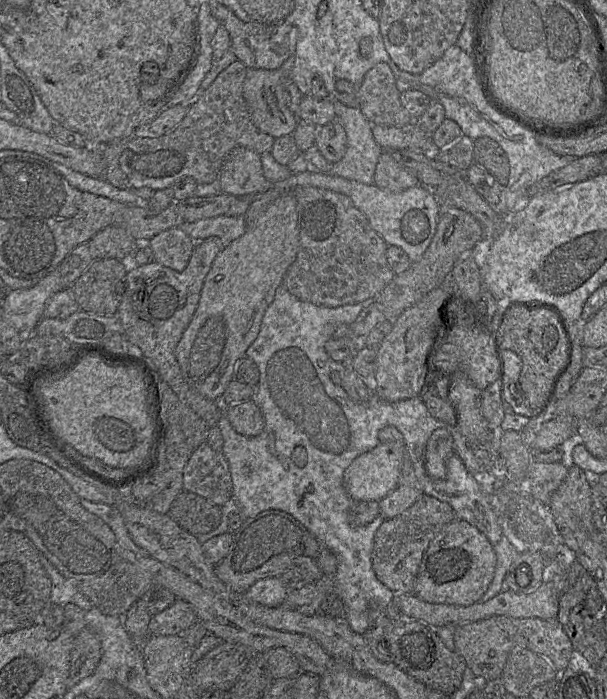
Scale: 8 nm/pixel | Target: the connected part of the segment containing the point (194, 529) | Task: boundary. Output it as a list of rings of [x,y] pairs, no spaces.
[[[183,489],[171,503],[167,515],[183,530],[197,536],[218,527],[221,522],[220,507]]]

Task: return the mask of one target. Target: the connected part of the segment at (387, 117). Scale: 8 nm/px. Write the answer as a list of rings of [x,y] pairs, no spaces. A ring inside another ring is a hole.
[[[378,63],[366,73],[356,95],[359,109],[372,125],[403,126],[414,121],[400,101],[395,77],[386,63]]]

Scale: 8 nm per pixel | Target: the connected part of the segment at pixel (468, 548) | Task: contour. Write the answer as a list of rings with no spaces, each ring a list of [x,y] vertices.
[[[456,518],[434,537],[424,552],[414,594],[430,603],[472,605],[488,589],[496,563],[496,553],[488,538],[474,525]]]

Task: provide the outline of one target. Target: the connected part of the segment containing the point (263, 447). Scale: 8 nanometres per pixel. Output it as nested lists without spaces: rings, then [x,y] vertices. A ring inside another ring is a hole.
[[[283,285],[279,286],[273,302],[262,318],[256,340],[246,351],[246,357],[255,362],[260,372],[252,400],[263,414],[265,421],[263,431],[254,437],[238,434],[227,419],[226,411],[229,406],[225,404],[222,396],[214,400],[220,410],[217,427],[223,439],[221,452],[228,463],[232,497],[238,504],[241,522],[265,510],[281,510],[298,520],[324,547],[331,549],[338,563],[337,571],[333,576],[333,591],[345,604],[346,623],[352,631],[362,635],[374,626],[375,619],[383,616],[383,613],[386,614],[386,608],[393,601],[395,593],[377,578],[372,567],[374,536],[385,519],[382,515],[378,515],[365,526],[354,526],[349,522],[349,512],[354,501],[344,487],[344,472],[357,457],[374,449],[380,443],[378,433],[382,428],[394,426],[403,435],[403,443],[421,485],[421,462],[425,465],[427,441],[435,430],[447,427],[446,423],[430,415],[419,396],[388,402],[372,393],[366,402],[357,403],[350,399],[341,386],[331,381],[331,371],[339,372],[341,363],[329,357],[325,344],[333,338],[339,325],[351,325],[372,301],[366,300],[335,308],[322,307],[302,301]]]

